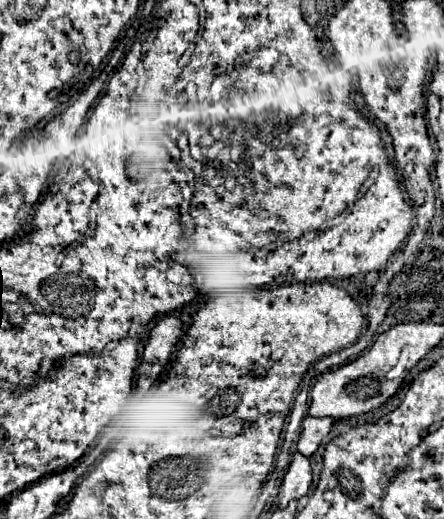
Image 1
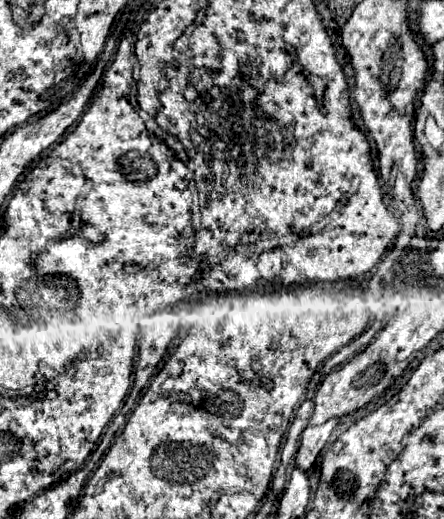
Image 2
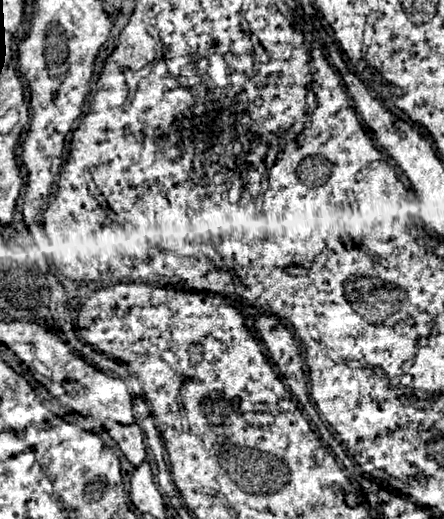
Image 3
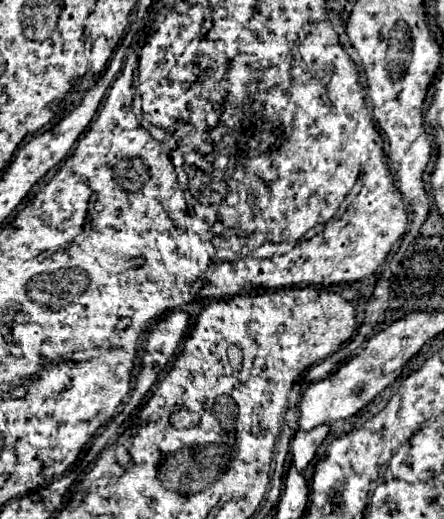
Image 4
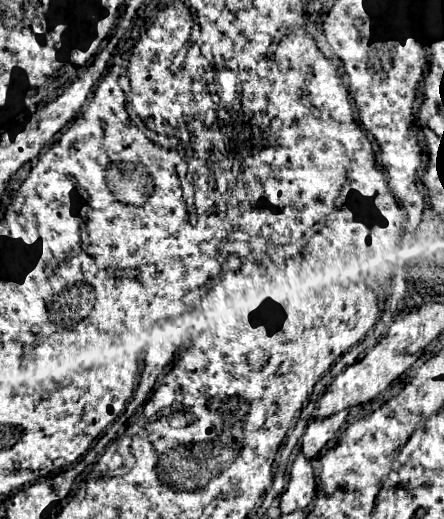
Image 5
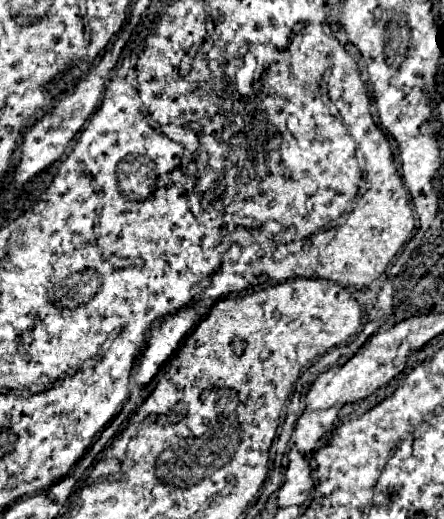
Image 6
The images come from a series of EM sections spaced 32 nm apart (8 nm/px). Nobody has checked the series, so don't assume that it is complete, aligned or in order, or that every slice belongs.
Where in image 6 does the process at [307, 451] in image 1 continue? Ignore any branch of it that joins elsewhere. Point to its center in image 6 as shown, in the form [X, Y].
[314, 424]

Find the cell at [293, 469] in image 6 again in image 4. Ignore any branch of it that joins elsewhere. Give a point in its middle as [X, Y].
[294, 502]

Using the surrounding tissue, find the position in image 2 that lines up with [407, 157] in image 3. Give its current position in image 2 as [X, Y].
[23, 152]

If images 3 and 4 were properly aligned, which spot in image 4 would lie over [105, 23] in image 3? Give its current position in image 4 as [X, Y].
[350, 26]

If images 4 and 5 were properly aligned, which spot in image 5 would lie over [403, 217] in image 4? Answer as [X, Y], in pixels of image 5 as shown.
[396, 217]

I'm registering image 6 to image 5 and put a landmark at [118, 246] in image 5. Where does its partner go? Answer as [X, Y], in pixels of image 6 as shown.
[125, 238]

